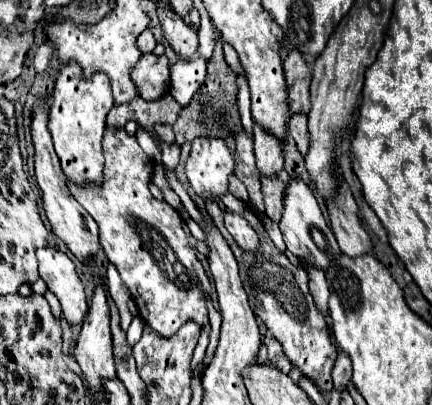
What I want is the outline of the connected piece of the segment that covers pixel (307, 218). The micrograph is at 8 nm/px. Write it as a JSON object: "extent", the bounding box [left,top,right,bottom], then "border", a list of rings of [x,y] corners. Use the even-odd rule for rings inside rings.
{"extent":[280,176,340,270],"border":[[[292,176],[288,186],[286,186],[286,192],[284,192],[284,210],[282,210],[282,220],[280,220],[280,230],[282,230],[282,236],[284,236],[284,242],[286,242],[286,248],[294,254],[294,256],[300,256],[300,258],[306,258],[310,264],[314,264],[316,268],[324,270],[328,268],[328,264],[332,262],[332,258],[336,258],[340,254],[340,248],[338,248],[338,242],[328,226],[328,222],[324,220],[324,214],[316,202],[316,196],[312,194],[310,186],[300,180],[298,176]],[[316,226],[324,232],[326,240],[328,240],[328,250],[320,250],[314,240],[312,240],[312,234],[310,234],[310,228]]]}

